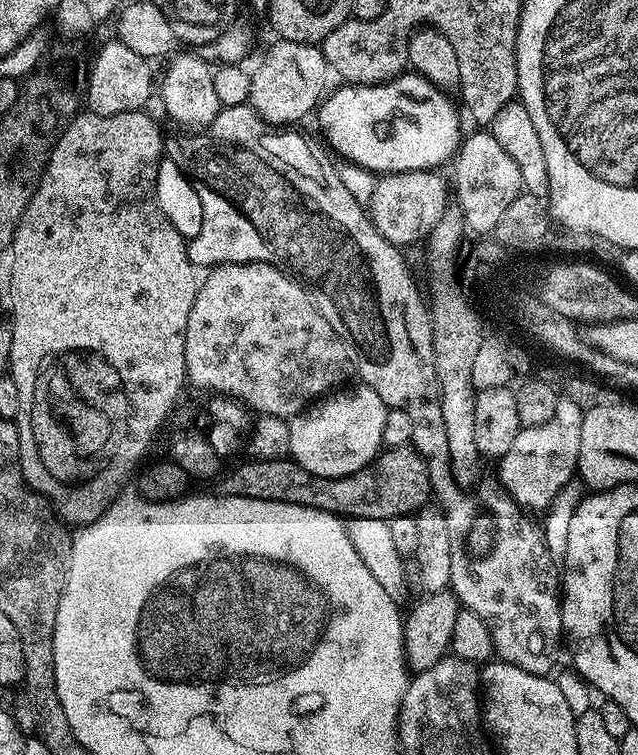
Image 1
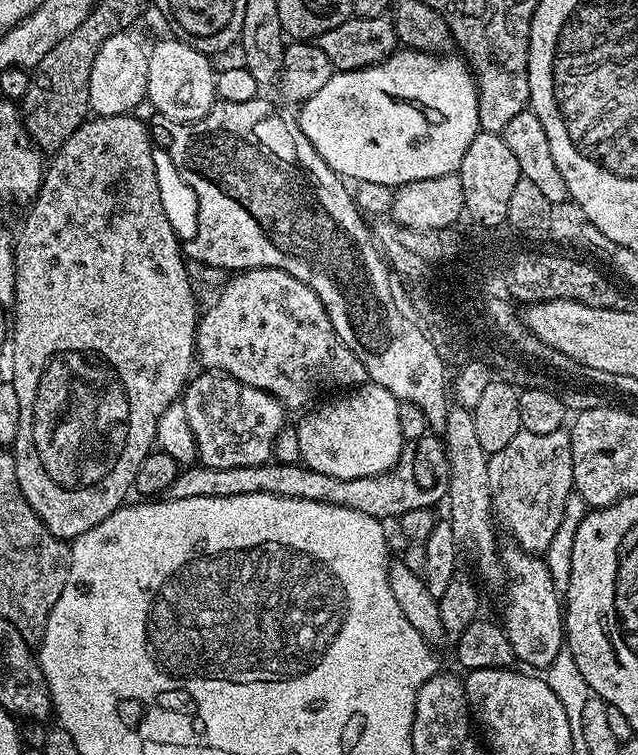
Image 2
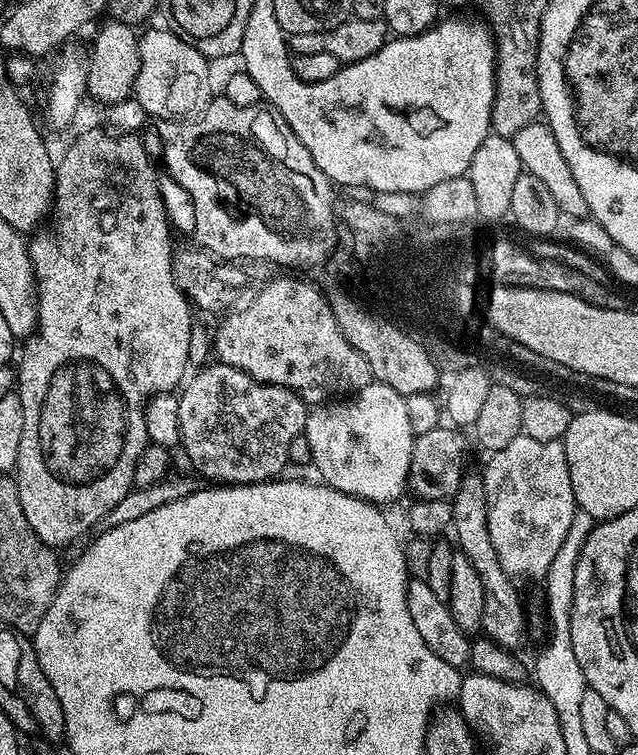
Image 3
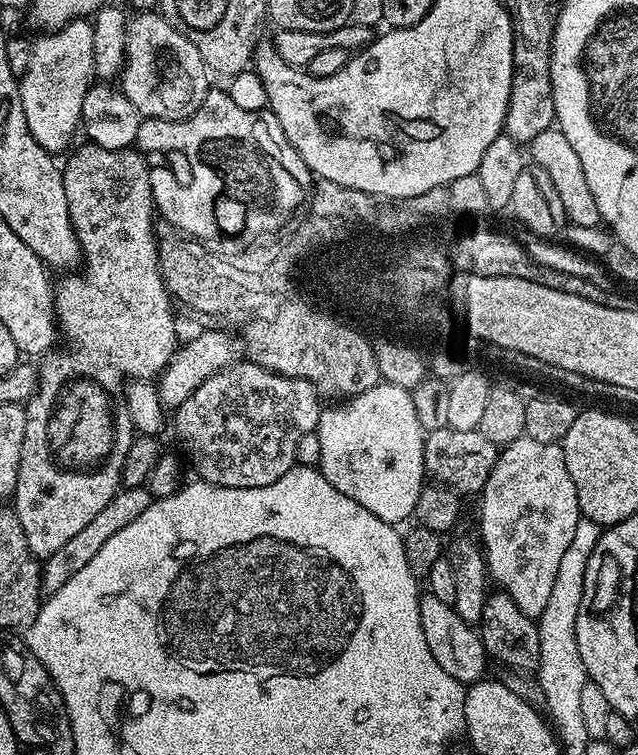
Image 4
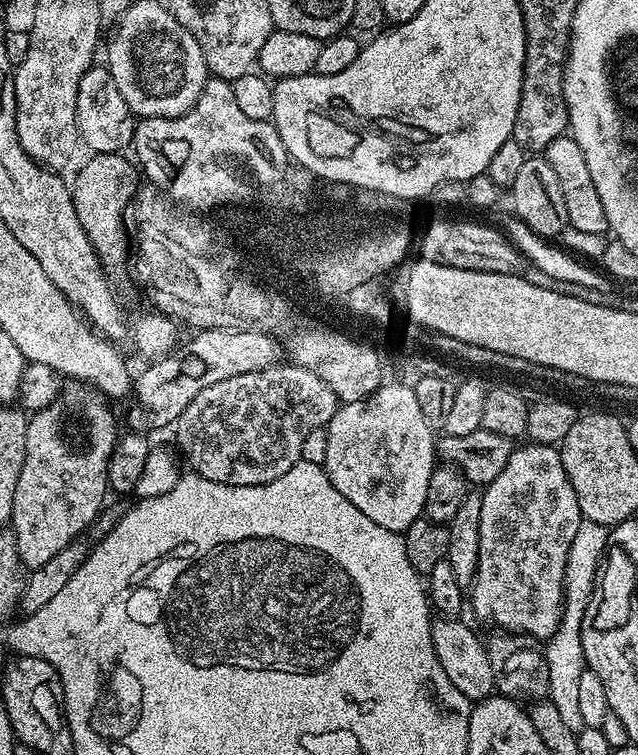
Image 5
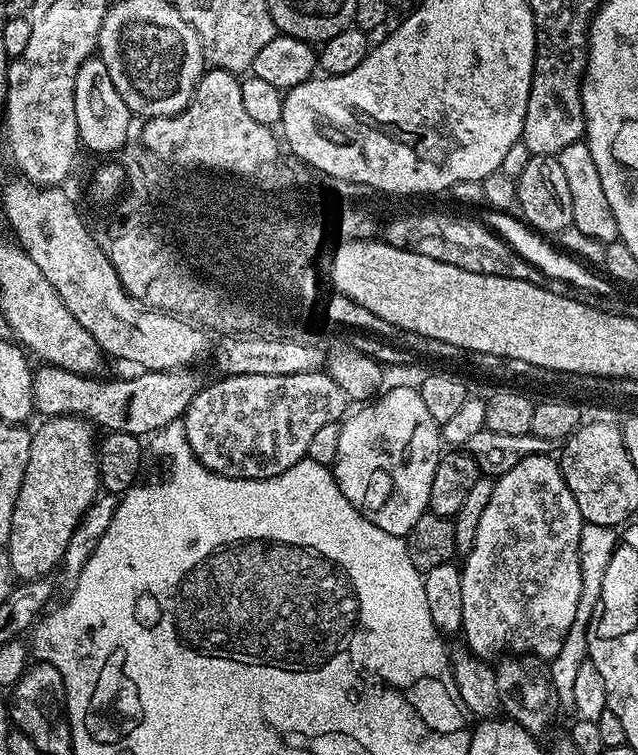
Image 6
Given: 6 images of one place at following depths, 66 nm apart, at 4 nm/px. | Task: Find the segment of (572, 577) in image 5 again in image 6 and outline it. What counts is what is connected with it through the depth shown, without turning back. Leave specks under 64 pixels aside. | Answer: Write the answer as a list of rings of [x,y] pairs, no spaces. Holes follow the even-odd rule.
[[[586,523],[582,526],[578,542],[578,558],[582,566],[582,598],[578,598],[578,614],[574,614],[574,622],[566,634],[566,642],[562,642],[562,650],[558,650],[555,660],[550,664],[552,685],[556,687],[560,708],[564,710],[574,709],[574,681],[582,662],[588,659],[588,624],[600,608],[602,578],[606,578],[606,566],[610,566],[610,558],[616,549],[617,539],[616,528]]]

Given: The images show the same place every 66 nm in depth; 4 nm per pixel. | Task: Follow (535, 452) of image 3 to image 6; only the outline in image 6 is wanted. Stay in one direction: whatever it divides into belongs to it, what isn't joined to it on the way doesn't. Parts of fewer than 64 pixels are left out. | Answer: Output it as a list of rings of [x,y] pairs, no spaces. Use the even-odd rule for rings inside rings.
[[[551,455],[522,458],[518,466],[495,477],[495,482],[494,494],[490,494],[490,502],[482,510],[482,518],[478,518],[474,546],[463,557],[460,568],[463,643],[473,656],[485,662],[495,661],[501,654],[531,654],[551,662],[562,650],[562,642],[566,642],[574,614],[578,614],[578,598],[582,598],[578,542],[585,522],[559,463]]]

